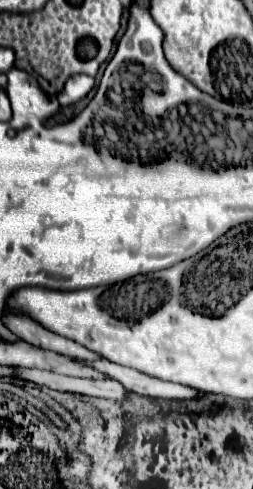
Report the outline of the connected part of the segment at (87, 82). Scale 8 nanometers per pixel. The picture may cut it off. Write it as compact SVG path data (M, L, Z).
M74 75L66 81L64 91L58 93L58 101L60 105L72 105L76 101L80 101L82 97L86 97L90 93L90 89L94 87L94 79L88 75Z

